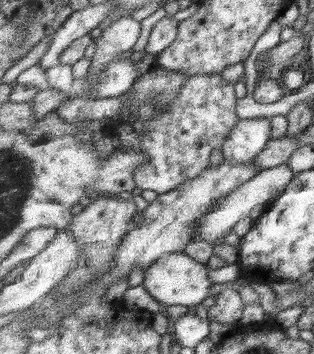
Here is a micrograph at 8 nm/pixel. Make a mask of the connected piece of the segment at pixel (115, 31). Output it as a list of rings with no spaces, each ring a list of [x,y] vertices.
[[[131,16],[113,20],[103,34],[94,40],[97,48],[92,57],[88,75],[94,75],[103,65],[114,62],[118,54],[130,52],[140,37],[140,31],[142,31],[140,22],[132,19]]]

